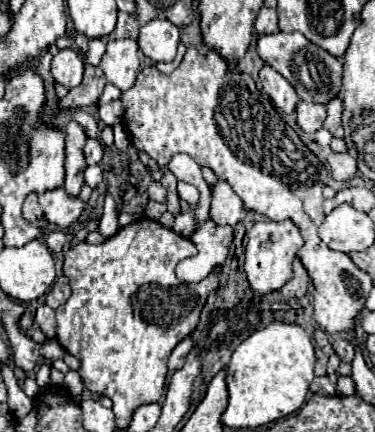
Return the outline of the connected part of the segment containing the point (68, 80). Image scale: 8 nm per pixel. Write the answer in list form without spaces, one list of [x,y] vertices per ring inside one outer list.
[[[64,49],[54,55],[50,71],[52,71],[56,83],[64,85],[66,89],[74,89],[82,81],[84,63],[82,63],[82,57],[74,49]]]

